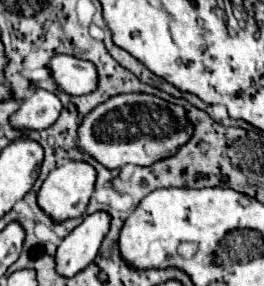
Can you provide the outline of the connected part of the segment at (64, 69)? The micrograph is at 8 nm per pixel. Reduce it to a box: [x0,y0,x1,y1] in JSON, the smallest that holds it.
[49,54,97,96]

